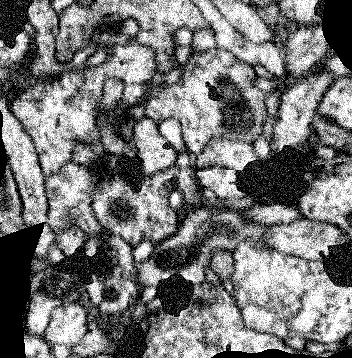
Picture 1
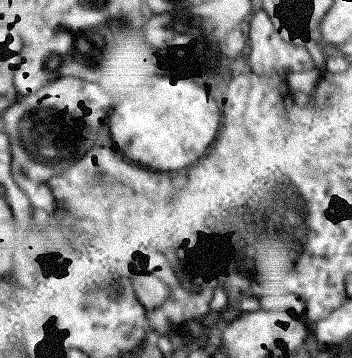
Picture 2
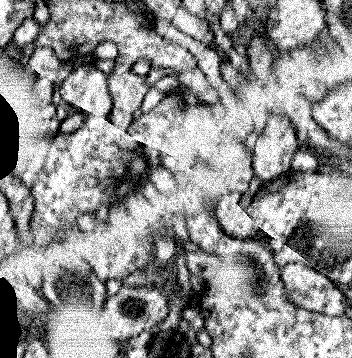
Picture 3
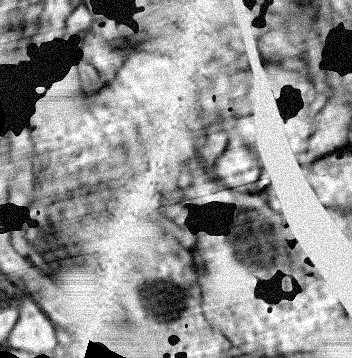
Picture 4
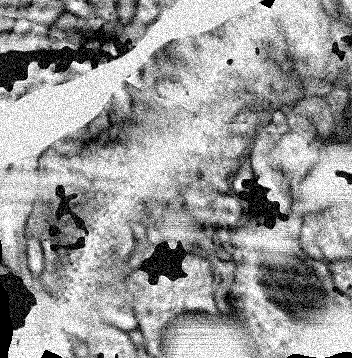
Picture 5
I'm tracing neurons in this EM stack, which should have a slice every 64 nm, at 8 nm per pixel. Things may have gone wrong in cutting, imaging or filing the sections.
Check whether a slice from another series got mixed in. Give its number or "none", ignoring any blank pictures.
2

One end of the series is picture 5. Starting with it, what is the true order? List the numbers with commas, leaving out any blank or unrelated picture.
5, 4, 3, 1

